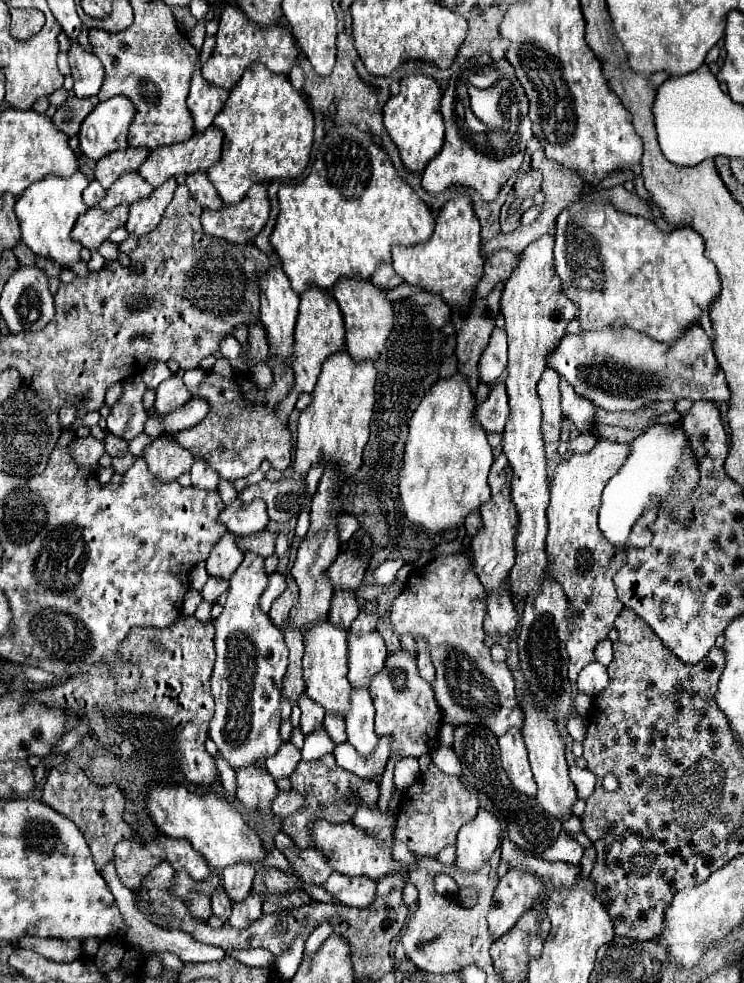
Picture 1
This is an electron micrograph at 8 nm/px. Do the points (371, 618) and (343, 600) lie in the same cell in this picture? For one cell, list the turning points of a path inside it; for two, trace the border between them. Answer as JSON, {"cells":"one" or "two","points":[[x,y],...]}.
{"cells":"two","points":[[350,630],[353,621],[359,616],[361,609]]}

